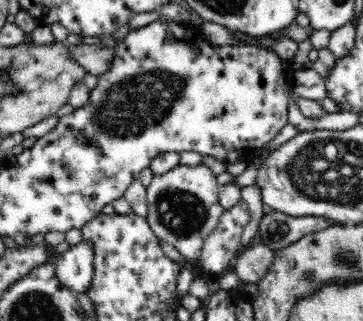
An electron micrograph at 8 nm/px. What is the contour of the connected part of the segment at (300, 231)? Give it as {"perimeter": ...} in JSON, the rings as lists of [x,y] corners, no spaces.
{"perimeter":[[[266,210],[258,224],[256,240],[267,245],[275,252],[294,243],[297,239],[304,237],[308,232],[323,230],[325,227],[328,227],[330,223],[334,223],[334,221],[322,219],[321,217],[294,217],[276,210]]]}

